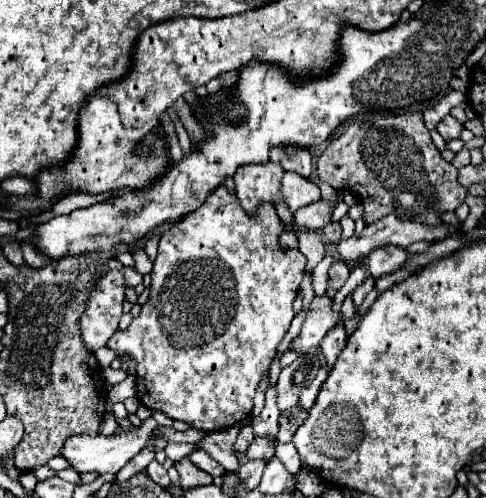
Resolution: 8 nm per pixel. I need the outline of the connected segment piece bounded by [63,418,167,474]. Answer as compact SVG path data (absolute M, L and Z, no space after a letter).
M153 418L143 420L143 424L139 428L121 430L121 432L111 434L111 436L103 436L103 434L97 434L97 436L87 436L87 434L73 436L63 446L63 458L67 458L71 462L71 466L81 474L83 472L99 472L99 474L111 472L111 474L117 474L145 446L151 448L153 452L159 452L159 450L163 450L167 446L167 438L157 430L157 422Z

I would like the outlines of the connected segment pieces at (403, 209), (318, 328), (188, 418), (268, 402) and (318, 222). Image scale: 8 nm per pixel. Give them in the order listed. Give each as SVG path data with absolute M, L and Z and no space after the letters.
M419 112L351 120L319 156L317 176L335 190L355 194L365 206L363 220L367 224L385 214L423 224L441 224L439 214L455 210L467 196L467 190L457 182L457 168L441 158Z
M315 296L307 310L303 328L301 328L299 336L289 344L289 350L297 352L297 354L307 354L311 348L319 346L321 338L337 322L341 322L341 314L335 314L331 310L331 300L327 296Z
M219 186L201 208L165 230L153 262L149 300L129 328L117 330L107 342L107 348L115 354L127 354L137 362L135 384L143 406L159 410L171 420L183 420L207 434L239 424L251 414L255 390L269 372L277 346L295 316L291 304L305 274L305 256L299 250L283 252L279 248L277 238L283 224L275 208L261 206L253 216L245 214L235 194Z
M275 386L267 388L265 394L265 408L259 416L253 418L253 430L257 436L269 436L275 438L277 436L277 418L279 418L279 408L275 402Z
M317 200L309 206L303 206L301 210L297 210L293 214L295 222L299 220L299 226L303 230L315 230L315 232L321 232L323 226L327 226L331 222L331 214L333 214L333 208L335 208L337 202L327 202L327 200Z

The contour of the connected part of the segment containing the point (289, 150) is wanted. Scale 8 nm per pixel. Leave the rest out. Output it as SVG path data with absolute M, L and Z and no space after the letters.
M277 146L271 150L269 160L277 162L283 166L283 170L297 172L305 178L311 176L311 154L307 148L297 148L297 146Z

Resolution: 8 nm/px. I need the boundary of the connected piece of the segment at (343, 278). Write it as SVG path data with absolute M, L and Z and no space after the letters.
M339 260L332 263L328 274L330 277L328 281L328 288L334 291L338 291L349 278L350 270L345 262Z

